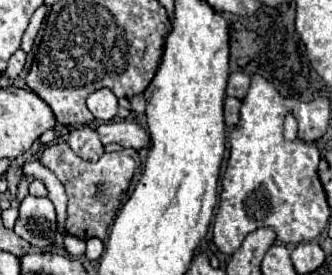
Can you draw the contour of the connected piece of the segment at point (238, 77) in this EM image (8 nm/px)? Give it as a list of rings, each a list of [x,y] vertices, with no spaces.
[[[233,72],[229,76],[229,84],[227,84],[227,96],[235,96],[239,100],[243,100],[243,96],[247,94],[249,88],[249,76],[243,72]]]

